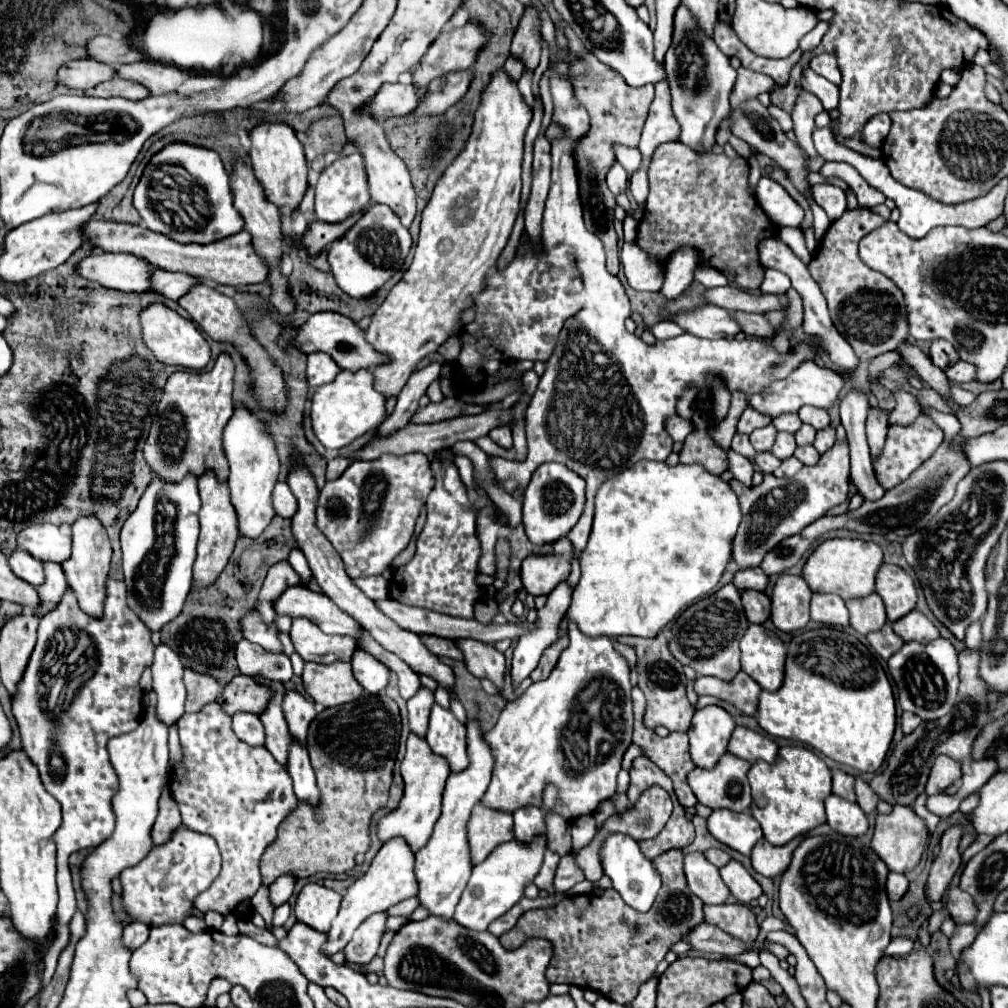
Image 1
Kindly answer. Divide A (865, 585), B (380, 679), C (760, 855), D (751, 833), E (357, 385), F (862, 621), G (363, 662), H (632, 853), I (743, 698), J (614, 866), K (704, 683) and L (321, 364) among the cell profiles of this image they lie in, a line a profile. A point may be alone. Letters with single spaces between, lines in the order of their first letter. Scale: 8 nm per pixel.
A
B G
C
D
E
F
H J
I K
L

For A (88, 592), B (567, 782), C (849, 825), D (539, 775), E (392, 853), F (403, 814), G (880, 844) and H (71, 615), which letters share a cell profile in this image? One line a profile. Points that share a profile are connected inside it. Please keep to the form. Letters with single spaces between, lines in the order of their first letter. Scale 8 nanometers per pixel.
A
B D
C
E
F
G
H

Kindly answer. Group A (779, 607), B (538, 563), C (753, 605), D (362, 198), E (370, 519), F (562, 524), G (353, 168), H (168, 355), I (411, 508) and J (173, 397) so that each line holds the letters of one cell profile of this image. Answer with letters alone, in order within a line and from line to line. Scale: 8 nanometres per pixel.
A
B
C
D G
E I
F
H
J

